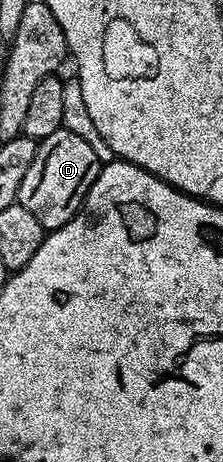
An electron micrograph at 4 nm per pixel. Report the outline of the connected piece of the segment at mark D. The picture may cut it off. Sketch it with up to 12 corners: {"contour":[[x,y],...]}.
{"contour":[[64,129],[37,144],[17,202],[46,232],[76,217],[102,166]]}

